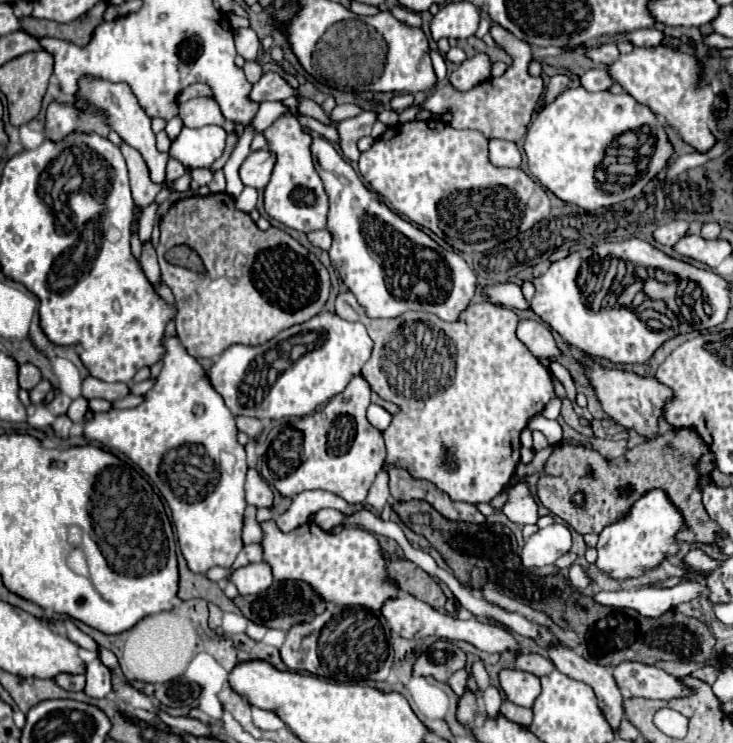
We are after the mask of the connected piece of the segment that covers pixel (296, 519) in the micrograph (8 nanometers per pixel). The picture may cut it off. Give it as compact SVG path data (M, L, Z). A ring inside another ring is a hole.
M310 490L310 492L300 492L290 508L276 516L276 526L282 530L282 532L292 532L296 530L298 526L302 526L304 522L308 522L310 514L316 514L318 510L322 508L334 508L346 516L350 514L356 514L360 510L364 510L364 504L350 504L330 492L322 492L322 490Z

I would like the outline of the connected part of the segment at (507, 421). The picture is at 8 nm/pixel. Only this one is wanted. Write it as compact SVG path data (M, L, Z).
M352 292L338 294L336 314L366 326L368 336L374 340L374 350L362 368L362 376L382 400L400 406L392 424L382 432L388 448L386 464L432 482L454 502L490 504L492 498L504 492L520 462L522 430L556 396L550 370L516 338L516 314L508 308L480 302L470 304L454 322L444 322L422 310L384 320L370 318Z

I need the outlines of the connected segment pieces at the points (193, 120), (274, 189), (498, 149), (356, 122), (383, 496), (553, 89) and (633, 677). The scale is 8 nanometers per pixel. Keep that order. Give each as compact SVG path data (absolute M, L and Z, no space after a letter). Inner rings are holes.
M192 98L180 104L180 118L184 126L189 128L220 124L226 132L236 132L234 122L228 122L222 118L222 114L218 112L218 104L212 98Z
M280 116L274 124L262 132L268 142L268 152L276 156L272 178L264 188L264 210L270 218L282 222L288 228L298 232L314 232L326 228L328 218L328 194L326 188L314 168L314 158L310 152L312 136L306 132L298 118L294 116Z
M490 140L490 162L496 166L518 168L522 162L522 154L514 142Z
M364 110L360 116L342 120L338 124L338 132L340 132L340 138L342 138L340 146L342 146L342 152L344 152L344 156L348 160L358 162L361 153L356 148L356 142L364 134L370 134L370 130L372 130L372 126L374 126L376 120L378 120L378 112L376 110Z
M384 468L378 476L376 476L376 480L374 480L374 484L372 484L372 488L370 488L370 492L368 492L368 498L366 498L366 504L370 504L374 510L382 510L384 508L384 504L388 502L388 482L390 482L390 476L388 476L388 470Z
M556 74L550 78L550 84L546 86L546 102L552 102L568 84L570 84L570 76L568 74Z
M622 662L612 670L612 674L620 690L628 690L632 696L650 700L688 698L696 692L684 680L664 672L662 668L640 662Z

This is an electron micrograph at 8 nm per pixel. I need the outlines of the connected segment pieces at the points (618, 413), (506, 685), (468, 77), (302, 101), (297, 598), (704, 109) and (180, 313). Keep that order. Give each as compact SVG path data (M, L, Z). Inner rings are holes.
M582 358L580 364L594 386L602 408L616 424L636 430L644 438L656 438L658 420L664 416L664 404L674 396L674 392L668 386L656 382L656 378L642 378L622 370L604 370L602 366L590 362L588 358Z
M504 668L500 670L498 680L500 680L500 688L504 690L506 698L518 706L530 708L540 692L540 680L530 672Z
M476 54L472 60L464 60L452 74L450 84L460 90L472 90L474 86L486 82L490 78L490 60L486 54Z
M298 96L298 105L297 109L299 112L303 113L303 107L305 108L305 114L319 120L324 125L330 125L329 116L325 114L322 108L316 103L313 103L312 100Z
M292 580L292 586L276 584L276 588L270 588L270 590L262 592L260 596L258 594L236 596L234 602L252 622L268 626L268 628L280 628L280 630L288 630L300 622L310 622L316 614L322 614L326 610L326 602L314 592L314 588L310 584L298 582L298 580Z
M666 46L634 48L634 52L622 54L620 60L612 64L610 76L614 76L614 82L618 82L640 104L646 104L662 122L674 126L684 138L684 142L688 142L700 152L706 152L708 148L714 146L710 116L716 94L712 92L710 84L696 88L700 76L696 58Z
M226 192L192 196L174 202L160 218L158 228L160 244L156 252L164 284L174 292L176 298L176 332L182 336L182 344L186 344L186 350L194 358L214 358L232 344L264 344L278 332L316 316L328 300L330 278L322 262L284 230L268 228L262 232L246 212L234 206L234 198ZM180 244L186 244L198 252L206 268L204 274L166 262L166 250Z

